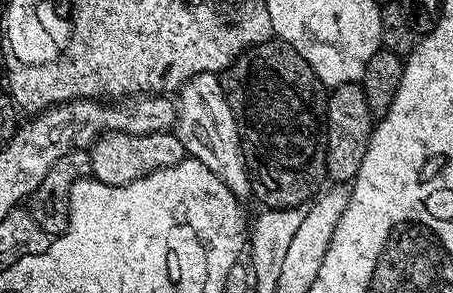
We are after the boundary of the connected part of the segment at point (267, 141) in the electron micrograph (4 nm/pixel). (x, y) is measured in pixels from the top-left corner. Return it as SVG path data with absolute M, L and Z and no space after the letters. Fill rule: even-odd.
M280 40L244 50L224 71L223 85L237 121L252 197L268 209L304 207L327 178L327 87L315 76L311 64Z

